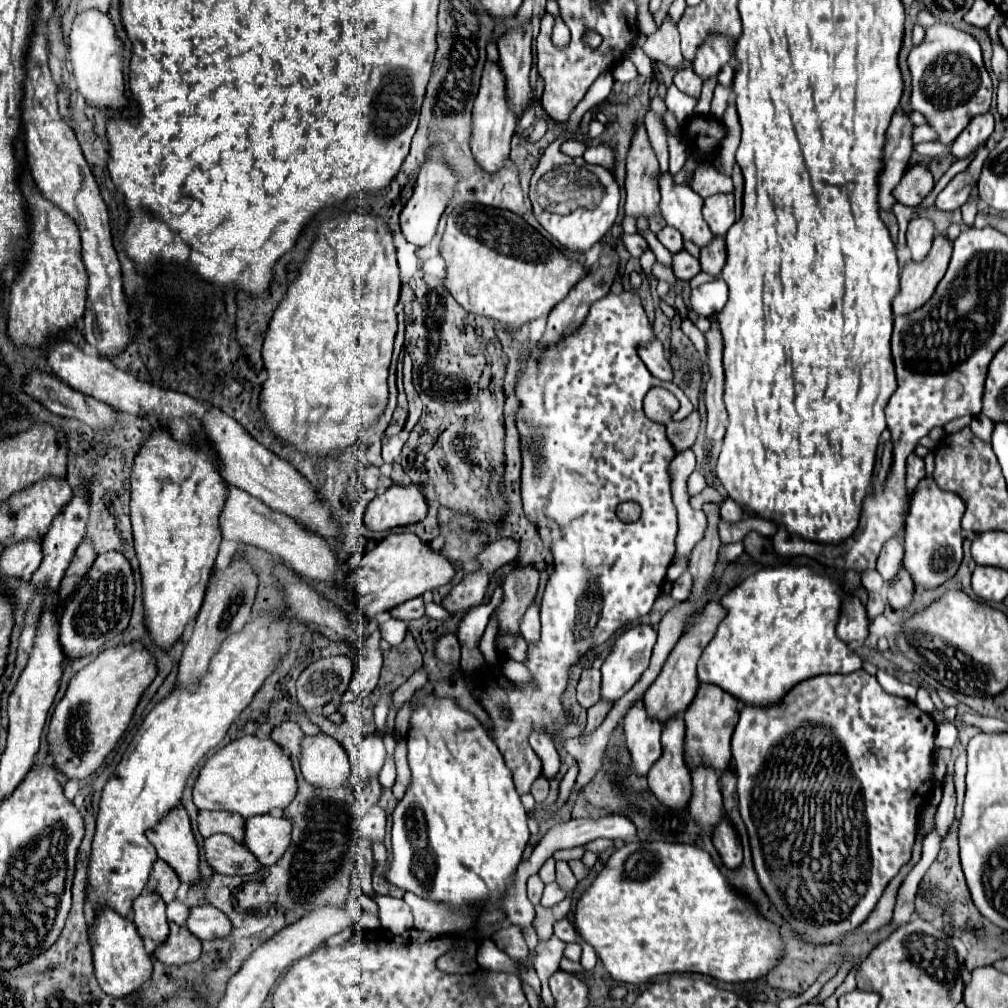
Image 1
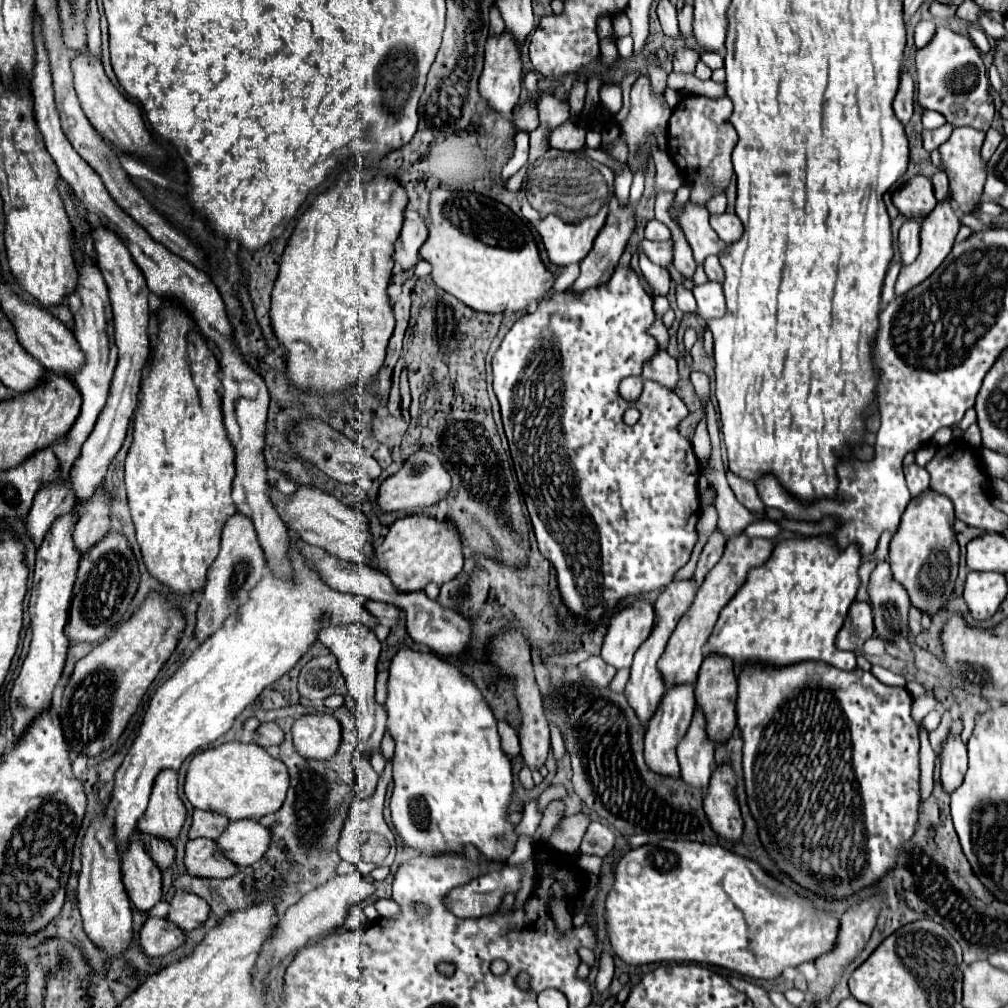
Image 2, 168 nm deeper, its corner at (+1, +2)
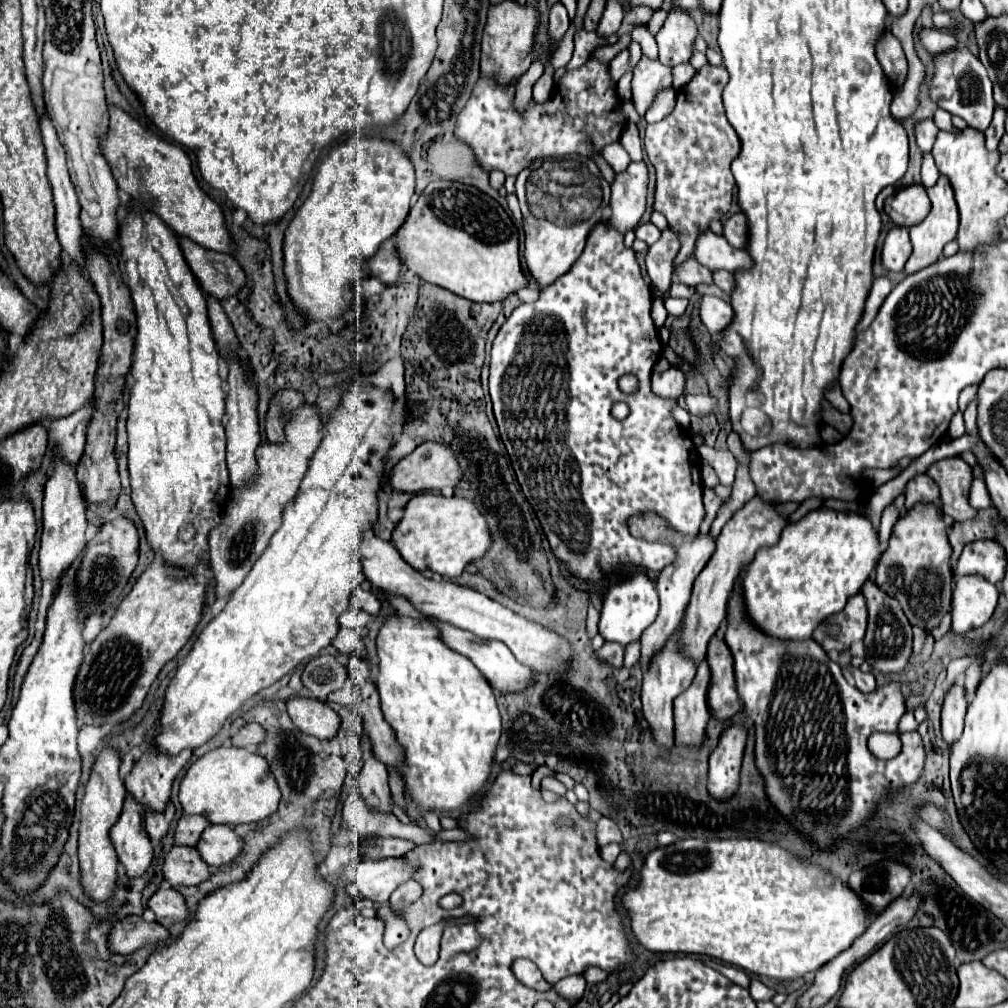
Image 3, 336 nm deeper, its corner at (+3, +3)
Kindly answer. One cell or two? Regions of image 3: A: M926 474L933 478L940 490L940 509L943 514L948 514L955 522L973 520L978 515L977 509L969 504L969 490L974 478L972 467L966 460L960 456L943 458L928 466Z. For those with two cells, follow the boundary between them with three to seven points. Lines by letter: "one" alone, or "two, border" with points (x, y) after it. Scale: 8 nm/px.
A: one

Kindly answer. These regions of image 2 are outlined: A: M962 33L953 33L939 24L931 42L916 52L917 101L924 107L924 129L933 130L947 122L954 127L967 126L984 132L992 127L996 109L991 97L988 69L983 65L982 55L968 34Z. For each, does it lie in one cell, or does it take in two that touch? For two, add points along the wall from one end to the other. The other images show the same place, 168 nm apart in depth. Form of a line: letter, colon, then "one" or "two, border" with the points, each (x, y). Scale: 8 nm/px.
A: two, border (924, 110), (932, 109), (938, 111), (947, 121)

